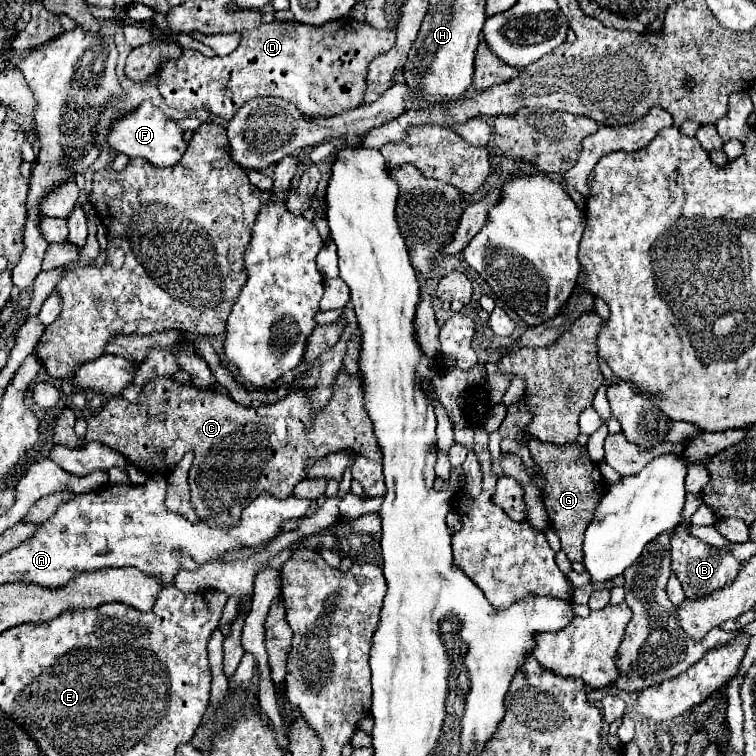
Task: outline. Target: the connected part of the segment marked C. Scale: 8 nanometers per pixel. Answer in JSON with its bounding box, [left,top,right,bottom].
[86,373,382,525]

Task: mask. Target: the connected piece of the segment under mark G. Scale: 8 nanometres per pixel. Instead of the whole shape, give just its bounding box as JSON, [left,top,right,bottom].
[528,439,606,561]

